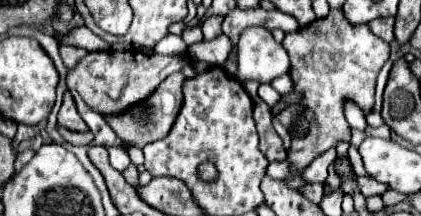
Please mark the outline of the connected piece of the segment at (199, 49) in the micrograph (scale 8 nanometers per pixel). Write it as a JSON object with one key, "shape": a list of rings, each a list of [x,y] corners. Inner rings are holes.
{"shape":[[[222,33],[214,41],[202,41],[198,45],[189,46],[188,53],[211,66],[222,66],[233,47],[234,45],[230,41],[230,37]]]}

